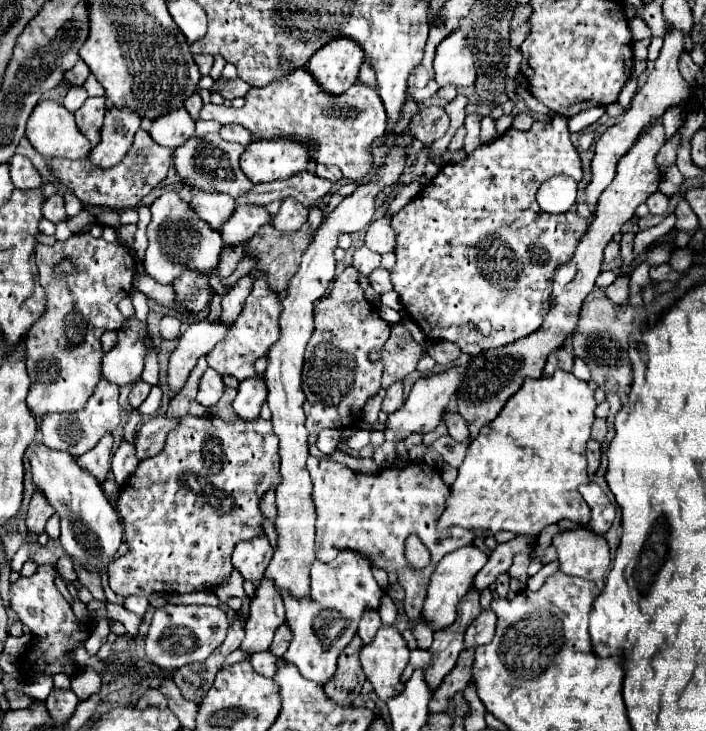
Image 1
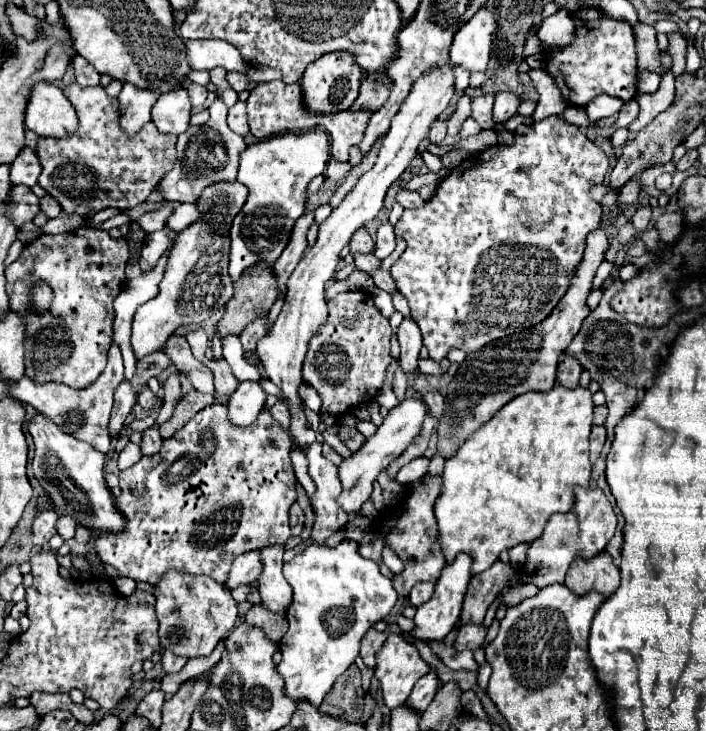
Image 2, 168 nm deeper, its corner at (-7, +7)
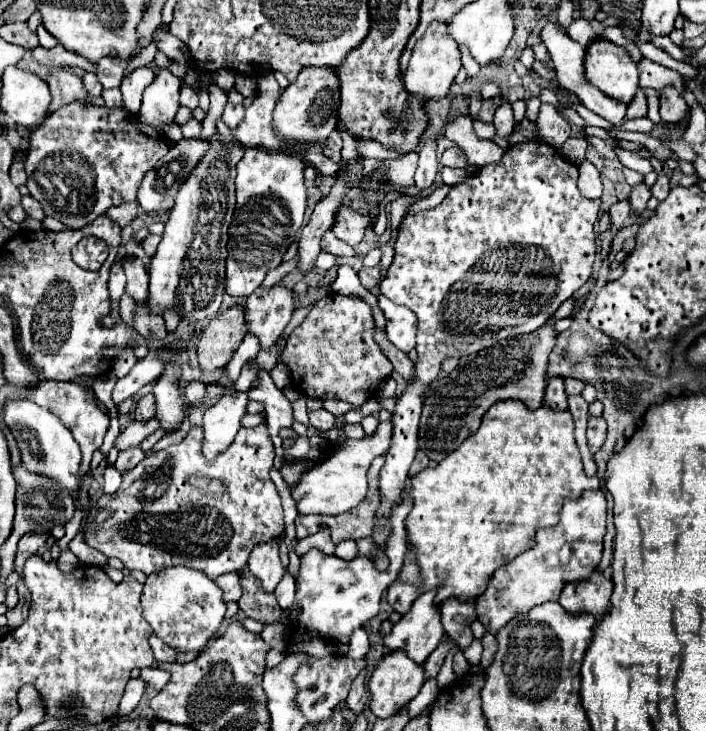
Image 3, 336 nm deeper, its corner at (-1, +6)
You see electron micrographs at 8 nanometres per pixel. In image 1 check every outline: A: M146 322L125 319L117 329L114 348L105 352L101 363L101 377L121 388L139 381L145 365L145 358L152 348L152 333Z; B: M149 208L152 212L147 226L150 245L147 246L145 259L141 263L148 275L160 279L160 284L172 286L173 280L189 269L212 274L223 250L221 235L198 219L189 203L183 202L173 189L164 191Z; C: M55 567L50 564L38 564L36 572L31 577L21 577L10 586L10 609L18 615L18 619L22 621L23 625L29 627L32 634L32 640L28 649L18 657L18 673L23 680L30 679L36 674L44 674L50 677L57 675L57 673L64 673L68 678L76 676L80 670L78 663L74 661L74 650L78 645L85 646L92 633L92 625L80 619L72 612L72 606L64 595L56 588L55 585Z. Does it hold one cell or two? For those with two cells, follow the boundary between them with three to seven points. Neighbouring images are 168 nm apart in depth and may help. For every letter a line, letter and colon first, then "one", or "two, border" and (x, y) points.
A: one
B: one
C: one

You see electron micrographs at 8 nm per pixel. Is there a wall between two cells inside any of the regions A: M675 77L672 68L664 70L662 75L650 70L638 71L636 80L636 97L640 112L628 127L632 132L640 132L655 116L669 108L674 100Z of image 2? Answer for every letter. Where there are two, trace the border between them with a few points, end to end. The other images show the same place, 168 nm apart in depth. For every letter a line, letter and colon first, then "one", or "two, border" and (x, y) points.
A: two, border (661, 75), (659, 85), (654, 92), (640, 93), (636, 96)

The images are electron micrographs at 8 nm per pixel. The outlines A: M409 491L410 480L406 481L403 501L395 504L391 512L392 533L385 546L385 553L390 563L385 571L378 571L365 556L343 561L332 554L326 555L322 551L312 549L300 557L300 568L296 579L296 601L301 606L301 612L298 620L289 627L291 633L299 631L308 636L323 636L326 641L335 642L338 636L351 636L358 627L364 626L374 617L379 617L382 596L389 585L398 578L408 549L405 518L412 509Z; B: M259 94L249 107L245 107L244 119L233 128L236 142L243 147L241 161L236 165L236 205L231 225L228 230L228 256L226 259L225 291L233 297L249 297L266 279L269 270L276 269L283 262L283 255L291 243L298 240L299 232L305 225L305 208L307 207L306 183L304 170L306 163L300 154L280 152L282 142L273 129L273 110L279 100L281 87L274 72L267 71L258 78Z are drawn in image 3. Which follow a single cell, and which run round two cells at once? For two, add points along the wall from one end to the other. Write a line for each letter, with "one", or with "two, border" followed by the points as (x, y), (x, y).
A: one
B: two, border (243, 147), (257, 147), (270, 151), (279, 150)

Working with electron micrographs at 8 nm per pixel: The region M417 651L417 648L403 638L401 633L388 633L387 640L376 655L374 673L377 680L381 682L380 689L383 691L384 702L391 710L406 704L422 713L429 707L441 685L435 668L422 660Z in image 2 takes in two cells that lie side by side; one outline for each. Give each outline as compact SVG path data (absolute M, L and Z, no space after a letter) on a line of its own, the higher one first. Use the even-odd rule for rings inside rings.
M388 633L376 655L374 673L381 682L384 702L391 710L406 704L415 684L430 670L417 651L401 633Z
M430 667L429 672L421 676L413 687L411 695L407 698L406 706L419 711L419 713L425 711L441 685L437 677L435 668Z

